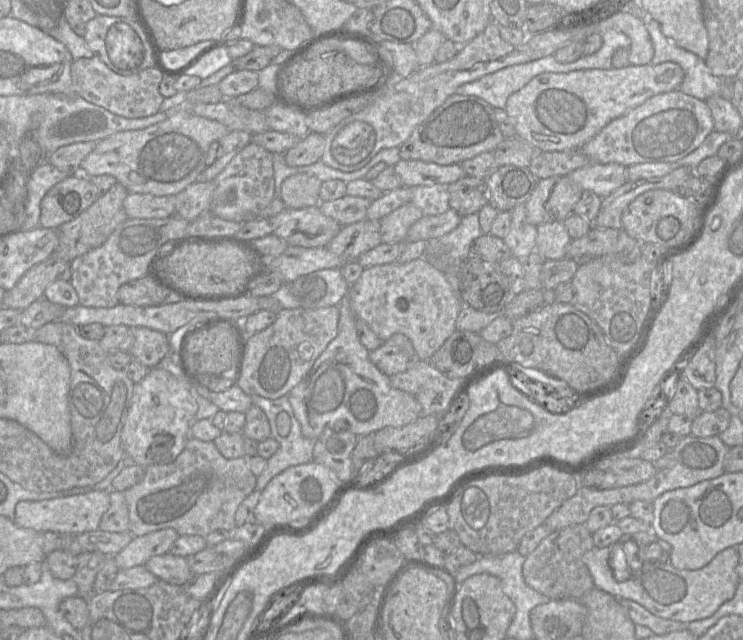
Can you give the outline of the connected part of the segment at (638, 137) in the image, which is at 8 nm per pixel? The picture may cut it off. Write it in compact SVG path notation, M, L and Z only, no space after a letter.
M674 90L652 96L640 106L612 120L580 150L593 162L618 163L625 167L645 162L674 163L696 150L713 130L712 114L706 102Z

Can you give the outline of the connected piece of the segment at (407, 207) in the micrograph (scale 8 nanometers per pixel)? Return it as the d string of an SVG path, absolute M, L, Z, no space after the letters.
M407 202L380 220L382 243L403 243L409 228L424 216L412 202Z

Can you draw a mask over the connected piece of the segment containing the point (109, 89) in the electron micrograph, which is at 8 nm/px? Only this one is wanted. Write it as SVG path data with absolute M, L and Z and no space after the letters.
M98 57L74 59L71 64L73 91L86 101L125 118L143 118L156 114L164 97L159 92L163 77L151 67L140 73L123 76L115 73Z

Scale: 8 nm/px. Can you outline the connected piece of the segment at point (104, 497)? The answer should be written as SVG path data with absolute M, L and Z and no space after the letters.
M91 491L66 497L40 501L20 501L16 504L13 522L38 533L60 532L82 534L99 530L102 515L110 506L109 491Z

